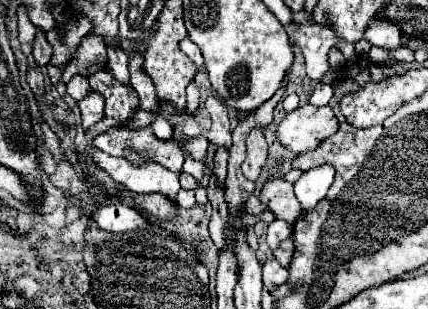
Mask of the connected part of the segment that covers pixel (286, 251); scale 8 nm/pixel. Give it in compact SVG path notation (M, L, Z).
M290 234L286 242L282 242L280 248L274 252L274 256L280 264L284 264L284 268L288 268L288 264L292 262L292 252L294 252L294 244L292 244L292 234Z

